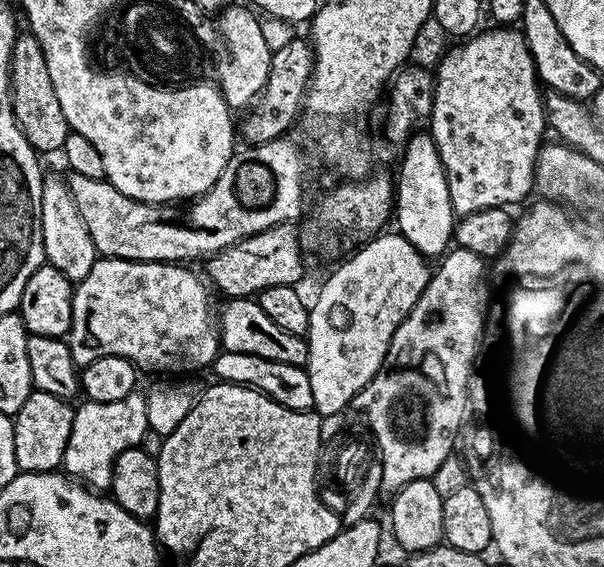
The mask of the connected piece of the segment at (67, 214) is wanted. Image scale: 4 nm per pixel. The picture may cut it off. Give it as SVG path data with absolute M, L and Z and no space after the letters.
M51 174L45 175L42 186L42 206L40 207L40 225L42 226L42 242L44 258L54 266L54 270L62 270L66 279L79 282L90 274L94 262L98 258L94 238L90 238L90 230L78 214L78 206L74 206L72 190L63 179L59 180Z

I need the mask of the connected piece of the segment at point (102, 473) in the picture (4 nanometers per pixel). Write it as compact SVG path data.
M143 391L131 392L126 398L118 398L118 402L94 402L88 400L81 408L74 411L74 422L70 430L70 442L66 442L66 454L64 455L63 471L67 475L83 482L92 490L108 490L112 487L112 467L118 458L128 448L134 448L142 442L142 436L150 429L148 422L150 405L147 395Z

